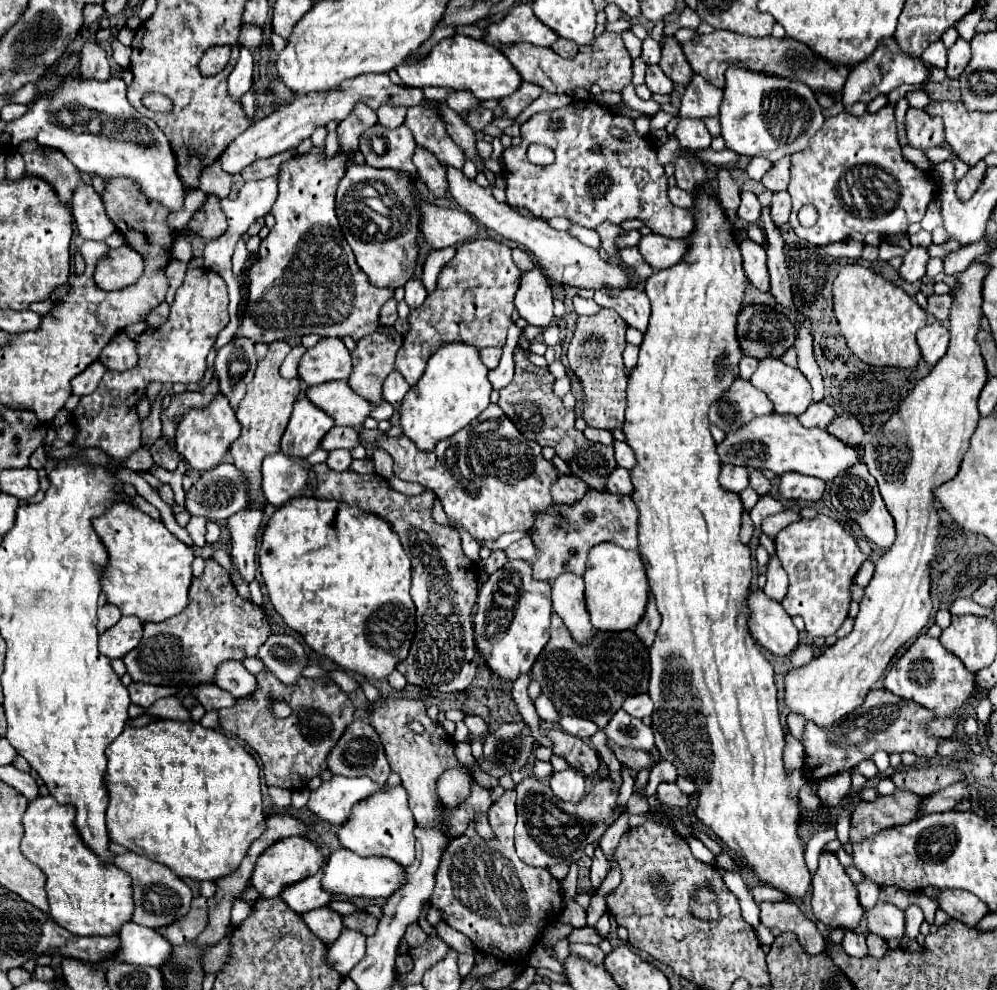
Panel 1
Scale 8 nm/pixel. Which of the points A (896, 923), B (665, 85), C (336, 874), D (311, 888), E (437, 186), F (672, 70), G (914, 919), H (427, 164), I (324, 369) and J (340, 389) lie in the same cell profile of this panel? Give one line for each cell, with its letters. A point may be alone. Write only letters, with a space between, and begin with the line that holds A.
A
B
C
D
E H
F
G
I
J

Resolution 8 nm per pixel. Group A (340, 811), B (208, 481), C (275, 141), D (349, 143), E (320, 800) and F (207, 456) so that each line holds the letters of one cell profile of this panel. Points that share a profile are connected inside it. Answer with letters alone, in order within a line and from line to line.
A E
B
C
D
F

